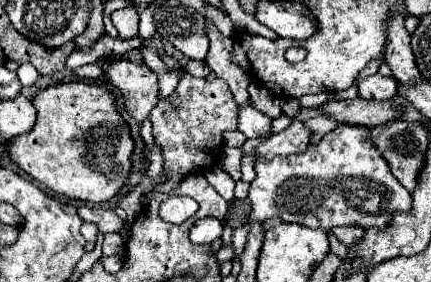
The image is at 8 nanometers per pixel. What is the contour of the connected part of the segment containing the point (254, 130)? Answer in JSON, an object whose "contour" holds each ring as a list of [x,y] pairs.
{"contour":[[[249,104],[249,106],[239,106],[237,130],[243,132],[247,138],[269,136],[271,118],[267,118],[263,112],[259,112],[257,108],[253,108],[251,104]]]}

